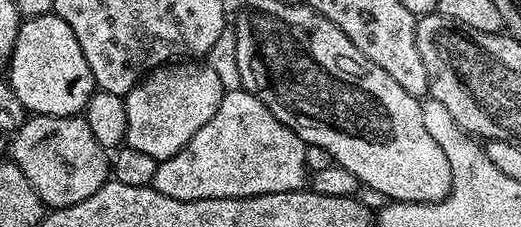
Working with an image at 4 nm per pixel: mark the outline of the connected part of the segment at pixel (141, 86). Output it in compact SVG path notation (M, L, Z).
M180 59L175 63L159 65L151 73L141 77L140 82L124 97L126 107L126 145L143 154L163 159L182 151L186 143L218 111L225 90L222 79L200 59Z

